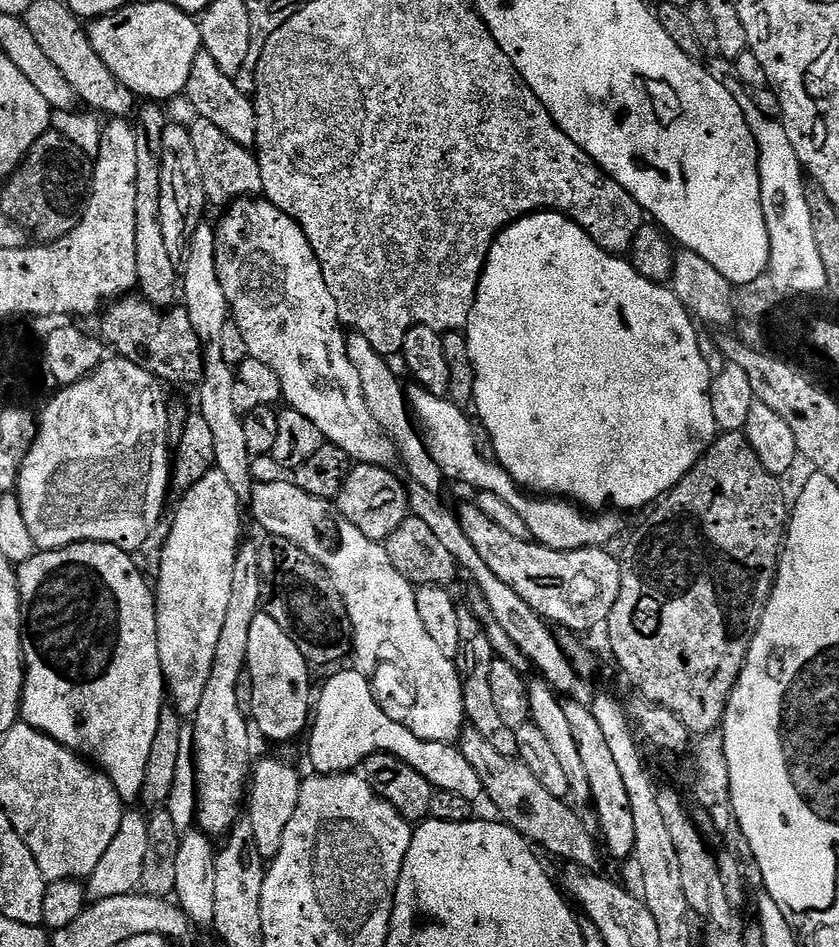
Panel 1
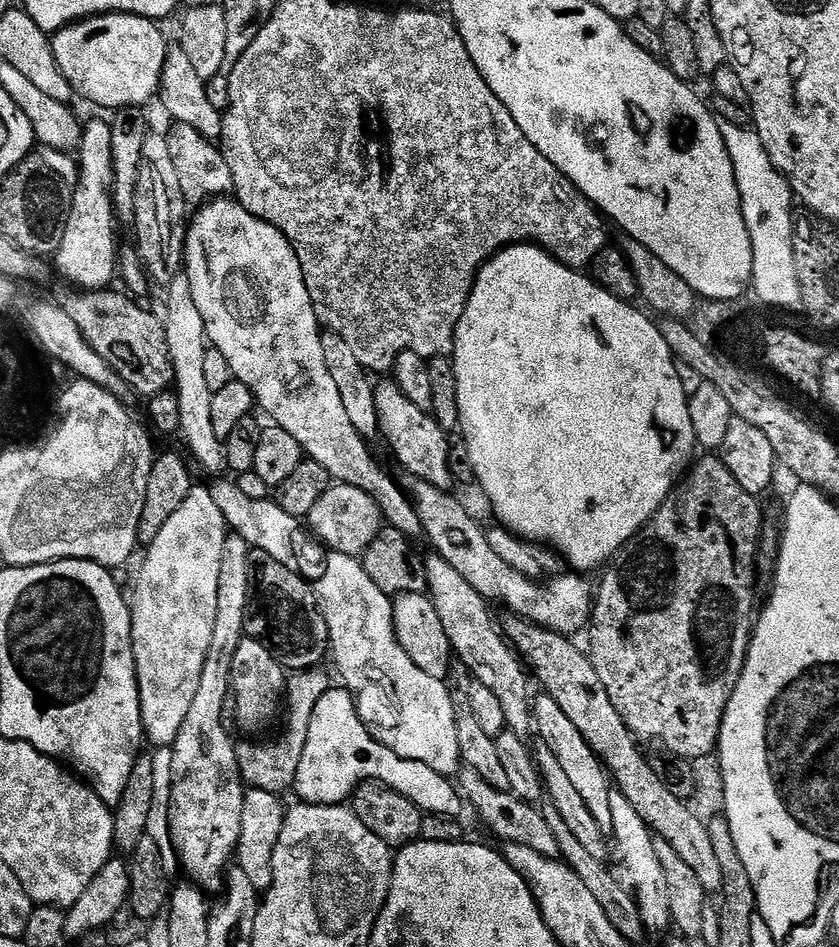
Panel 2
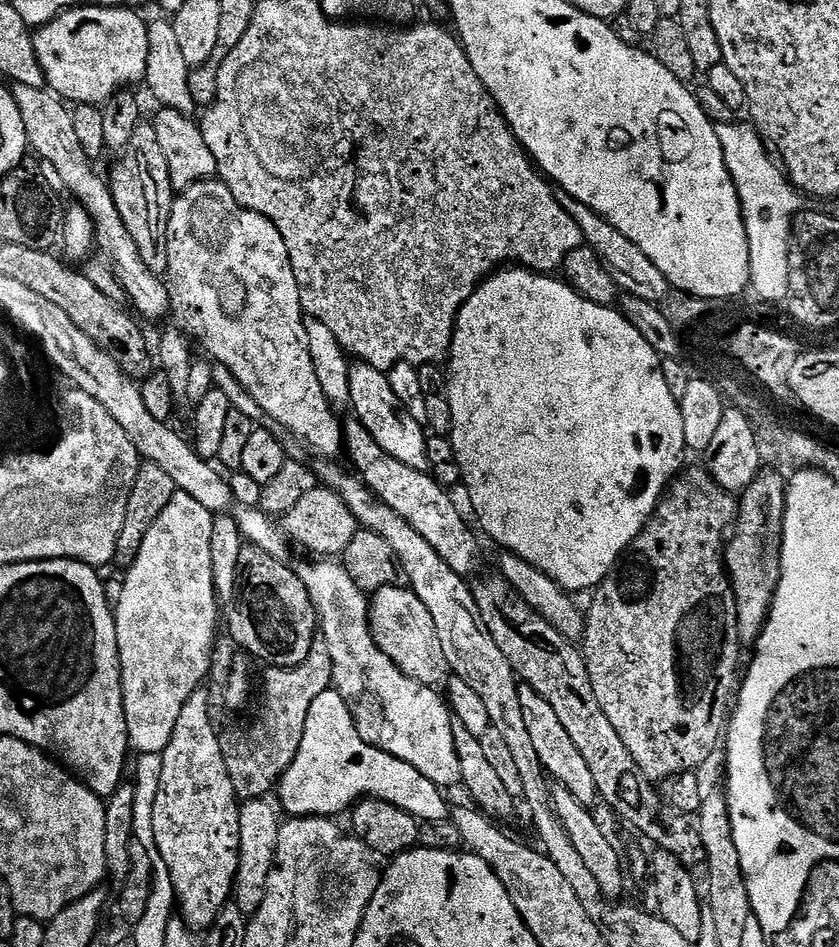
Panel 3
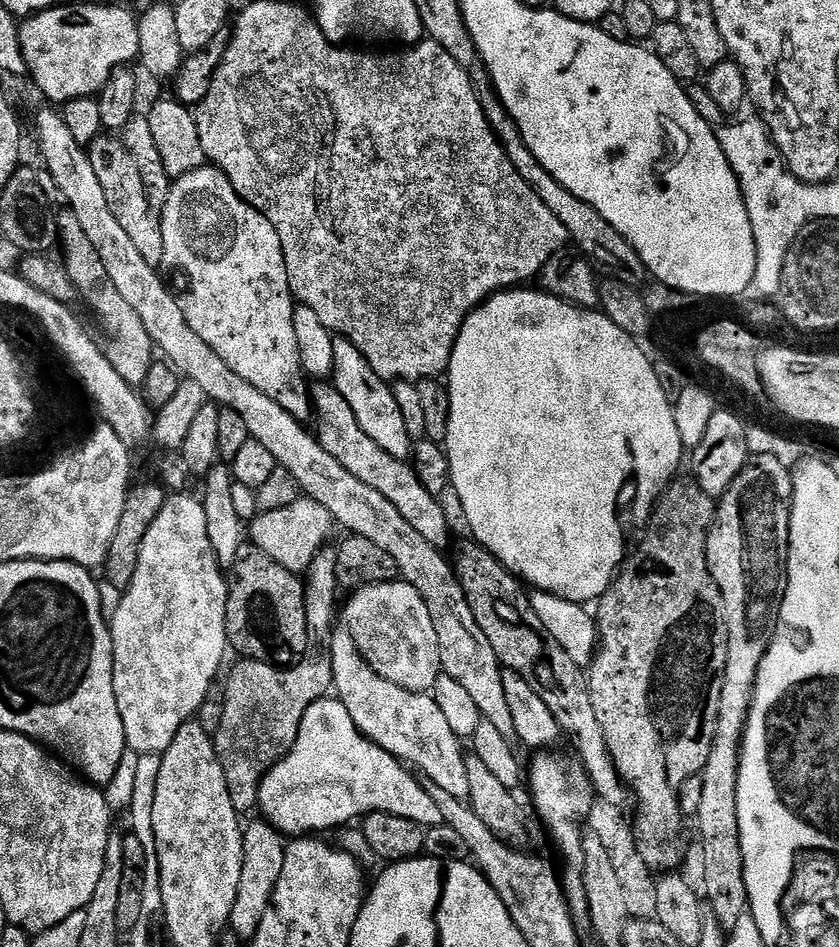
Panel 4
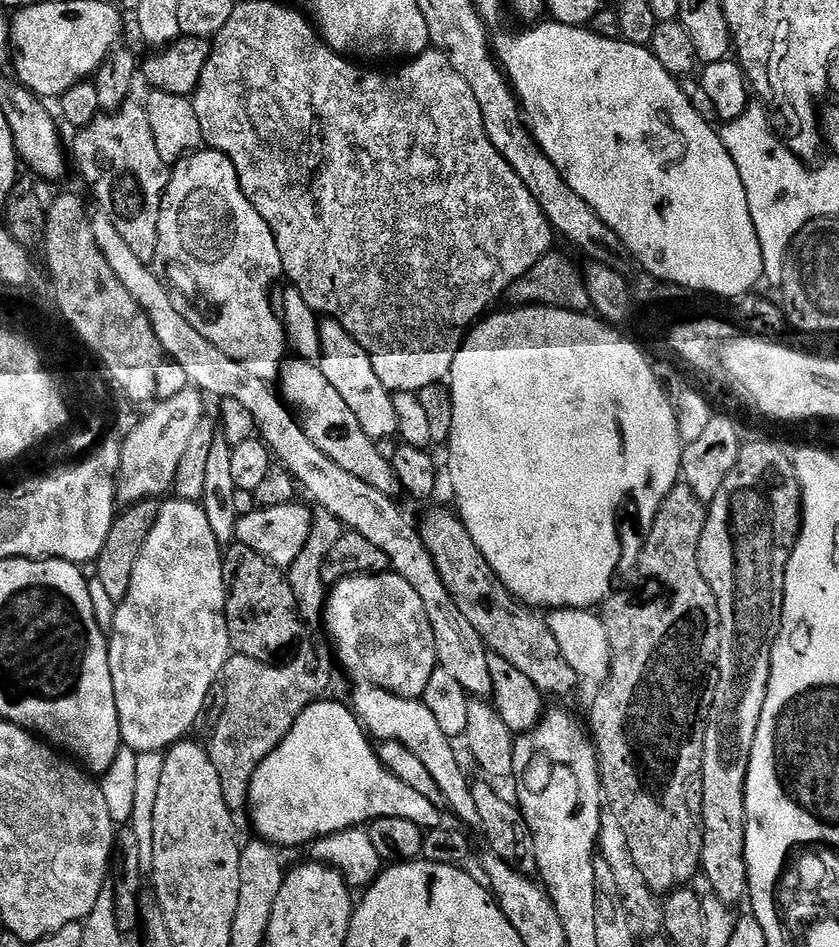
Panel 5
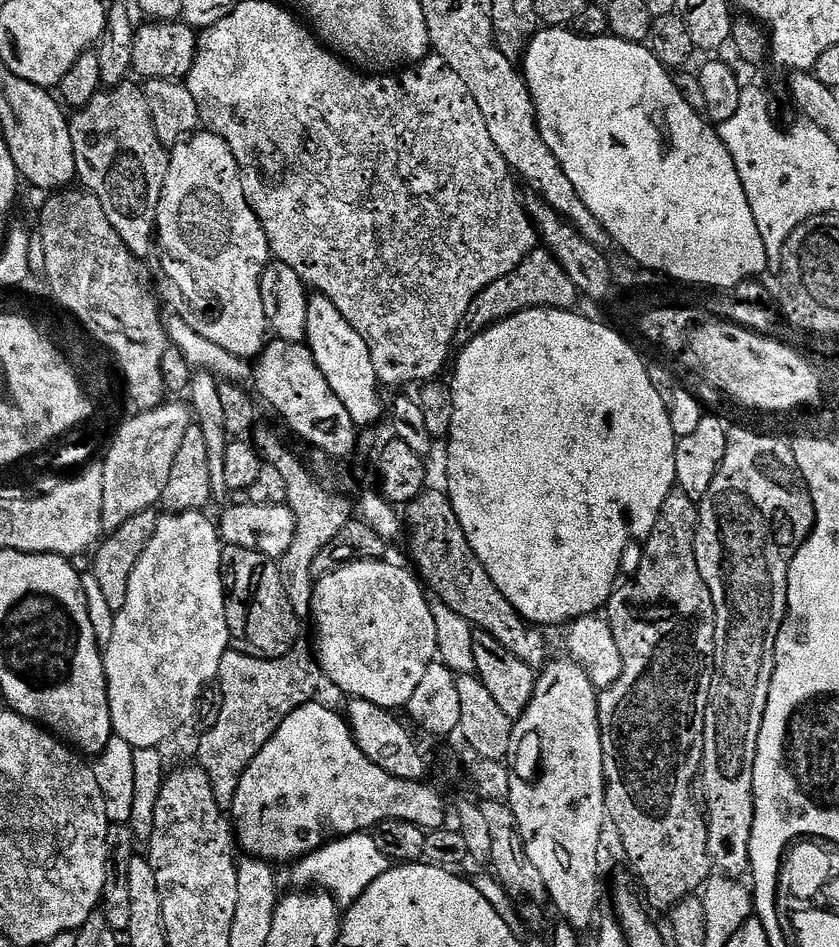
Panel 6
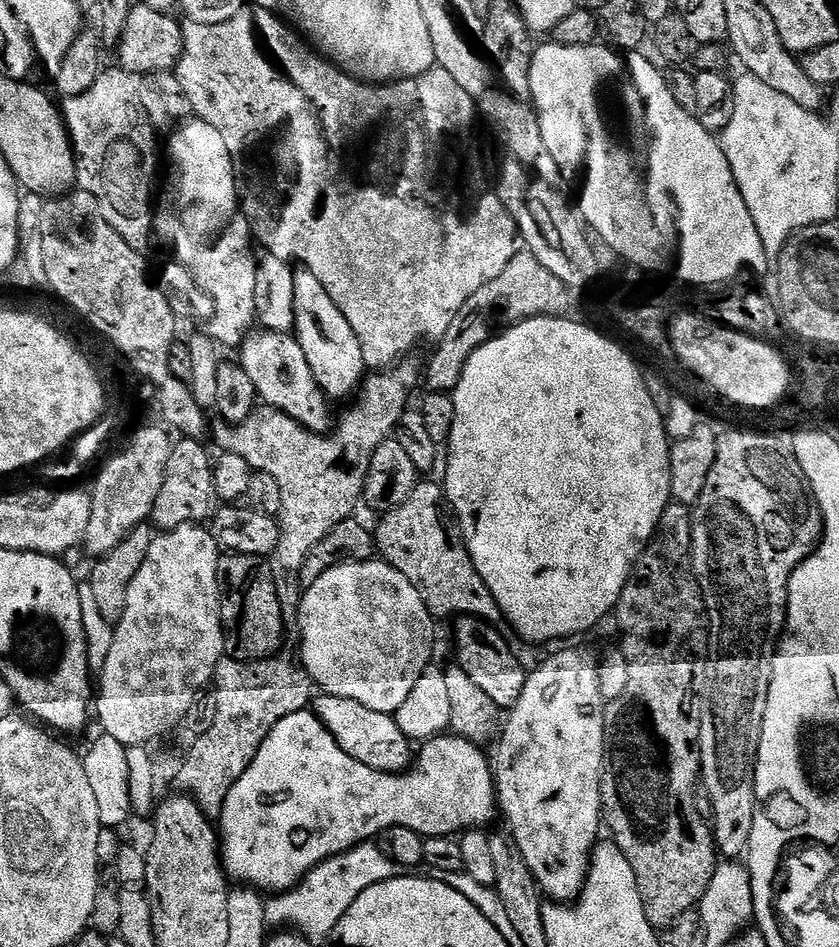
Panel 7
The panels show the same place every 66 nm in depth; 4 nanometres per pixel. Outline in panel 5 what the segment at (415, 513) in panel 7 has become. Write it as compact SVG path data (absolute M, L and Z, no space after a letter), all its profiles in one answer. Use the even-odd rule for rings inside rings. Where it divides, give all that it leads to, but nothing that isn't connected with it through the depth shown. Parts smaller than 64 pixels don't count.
M449 512L430 513L425 518L424 525L422 523L419 525L418 531L426 550L432 555L432 561L446 586L448 596L456 603L458 610L462 610L466 622L470 622L470 626L478 630L489 653L506 658L506 662L510 662L514 670L522 670L522 674L526 674L526 678L534 682L534 686L541 694L553 692L556 696L568 696L572 691L575 693L578 687L574 670L567 665L548 625L535 611L529 610L504 589L503 582L496 577L494 570L486 562L486 558L482 558L482 554L474 546L474 538L470 538L459 515Z

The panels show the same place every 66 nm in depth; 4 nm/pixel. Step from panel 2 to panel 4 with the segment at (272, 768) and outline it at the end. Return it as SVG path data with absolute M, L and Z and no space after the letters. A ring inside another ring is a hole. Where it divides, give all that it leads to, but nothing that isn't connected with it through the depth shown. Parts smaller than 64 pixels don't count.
M324 547L306 569L304 601L308 609L314 611L310 616L308 649L300 663L273 666L244 658L228 676L222 726L214 734L214 739L216 753L226 774L226 786L232 795L234 810L238 813L247 814L259 805L264 776L294 746L306 710L333 691L329 644L334 633L332 618L338 614L336 551L335 547Z

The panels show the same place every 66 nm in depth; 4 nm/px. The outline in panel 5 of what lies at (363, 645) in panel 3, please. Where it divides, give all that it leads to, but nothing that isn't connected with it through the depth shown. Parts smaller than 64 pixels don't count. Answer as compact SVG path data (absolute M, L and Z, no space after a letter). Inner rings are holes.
M358 684L354 687L356 688L350 704L367 735L372 738L377 736L377 741L380 742L396 740L406 750L410 750L410 754L418 754L422 766L430 770L430 778L438 782L438 790L442 790L442 798L446 798L450 812L453 812L464 825L478 830L481 822L471 781L464 777L464 768L456 761L456 752L452 749L453 741L442 734L442 726L438 726L434 714L430 714L430 710L426 710L426 706L419 699L402 699L371 684Z

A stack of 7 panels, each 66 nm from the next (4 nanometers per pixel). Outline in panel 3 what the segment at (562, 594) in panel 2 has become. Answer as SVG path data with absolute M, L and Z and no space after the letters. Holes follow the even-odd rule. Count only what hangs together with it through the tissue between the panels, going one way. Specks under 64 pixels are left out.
M345 419L342 427L346 454L348 452L351 460L358 467L357 473L371 491L398 513L412 529L417 530L455 573L465 578L476 573L482 564L480 546L475 534L450 498L451 493L440 485L431 473L410 468L384 452L359 420Z

